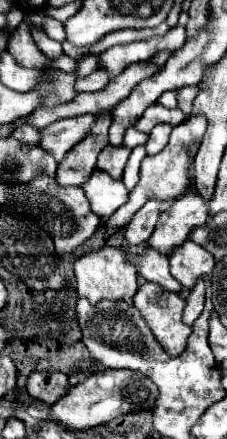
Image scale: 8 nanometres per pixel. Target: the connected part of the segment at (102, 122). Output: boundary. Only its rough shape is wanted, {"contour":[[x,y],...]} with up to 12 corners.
{"contour":[[110,114],[96,116],[90,134],[58,164],[60,186],[82,186],[108,144]]}

